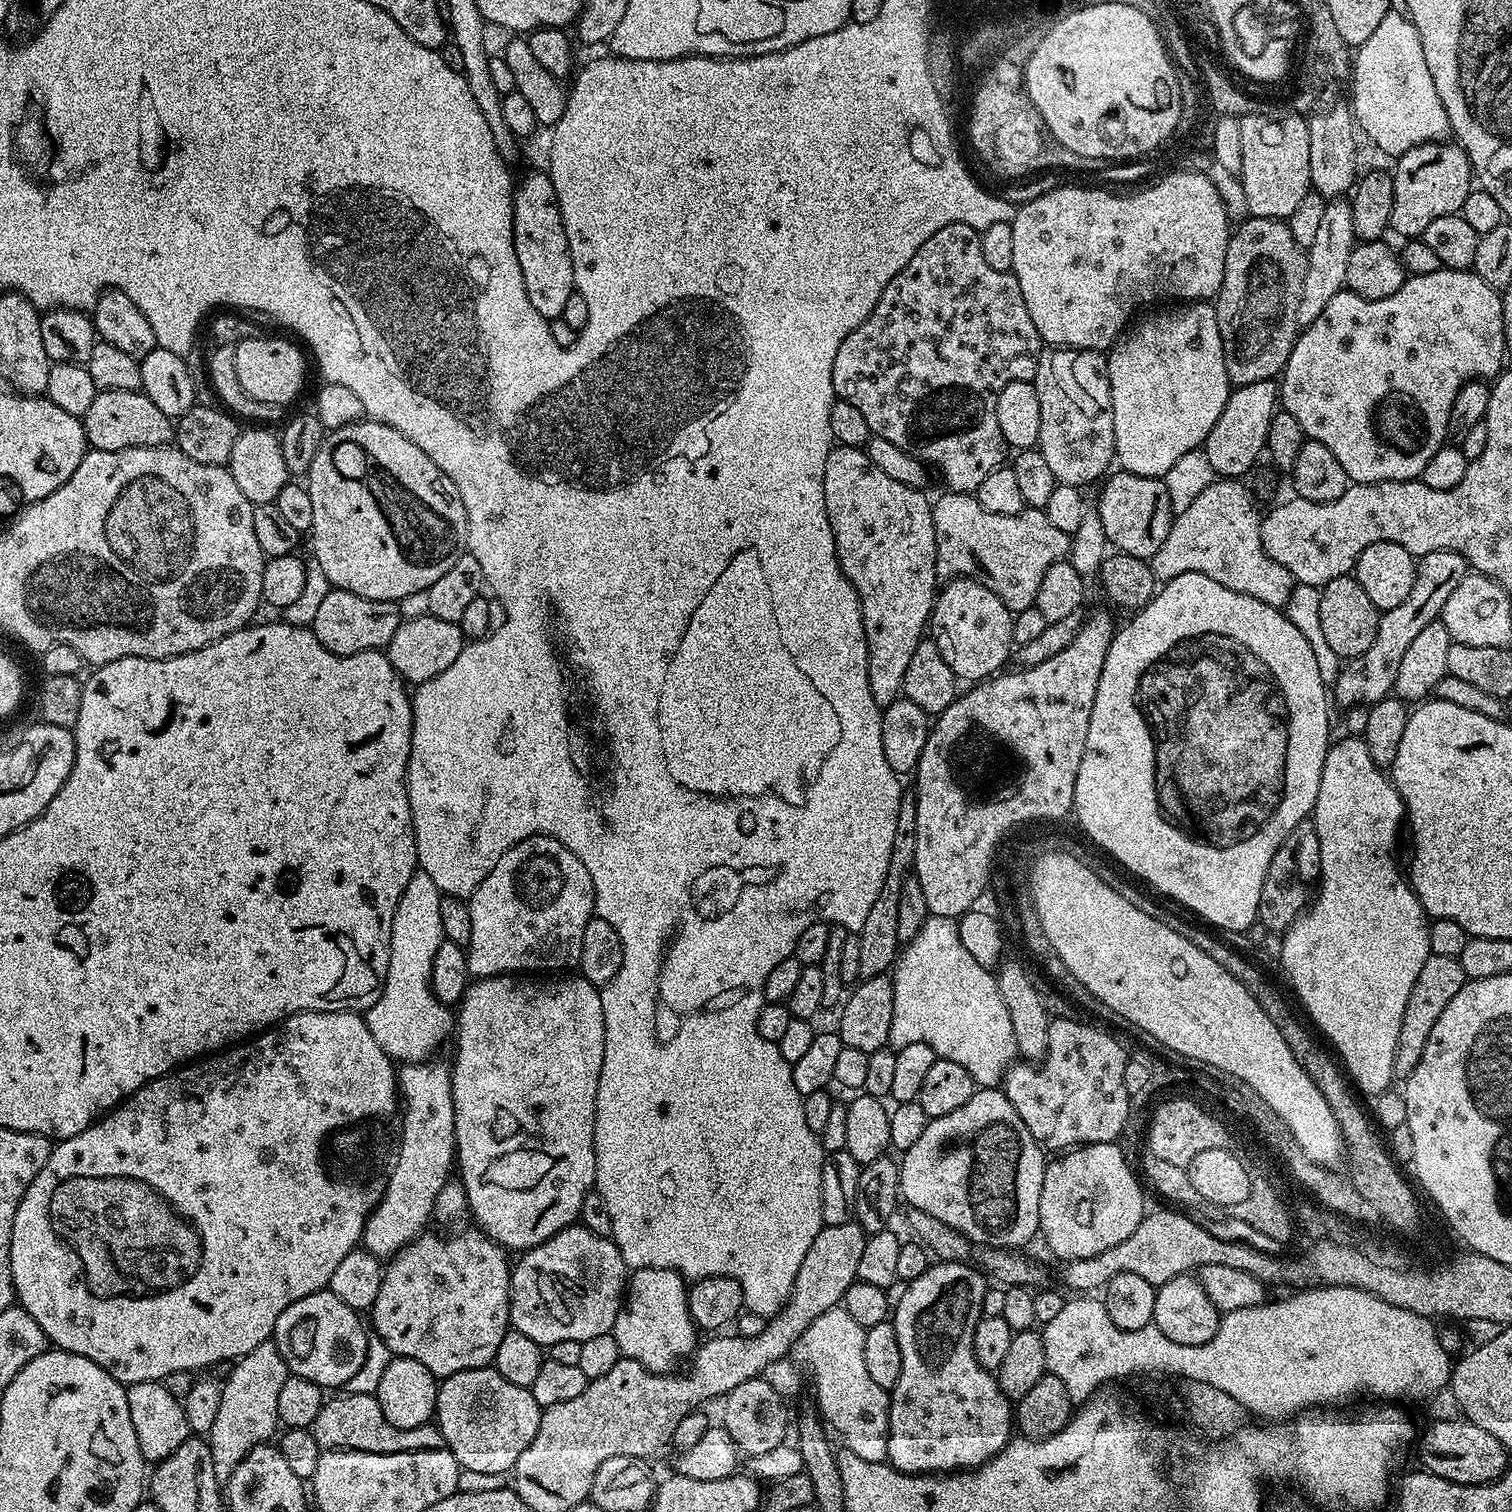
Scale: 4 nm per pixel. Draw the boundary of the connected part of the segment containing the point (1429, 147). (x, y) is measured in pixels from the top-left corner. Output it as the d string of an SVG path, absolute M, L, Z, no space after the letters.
M1455 142L1419 144L1395 157L1394 164L1394 210L1390 228L1403 238L1423 237L1426 226L1434 218L1457 215L1474 188L1472 163Z

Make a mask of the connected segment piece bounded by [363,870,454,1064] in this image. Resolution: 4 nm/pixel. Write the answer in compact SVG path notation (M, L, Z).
M416 871L410 882L406 882L406 890L402 890L402 898L398 898L392 919L390 958L382 994L378 1002L363 1013L370 1034L374 1034L374 1042L378 1042L393 1061L404 1064L427 1061L431 1057L428 1055L454 1032L453 1009L436 997L430 978L434 954L438 954L438 946L442 946L445 940L440 913L441 895L430 874L425 872Z

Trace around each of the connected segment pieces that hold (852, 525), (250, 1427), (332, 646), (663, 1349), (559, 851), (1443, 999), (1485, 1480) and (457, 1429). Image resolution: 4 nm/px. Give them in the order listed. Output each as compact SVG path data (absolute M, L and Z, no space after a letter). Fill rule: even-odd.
M843 446L833 447L830 453L830 460L833 465L840 464L840 477L837 480L829 479L824 486L824 495L828 497L828 517L830 518L830 526L832 533L836 539L836 557L840 563L840 569L844 572L844 577L854 586L854 590L860 595L860 609L862 610L862 622L864 623L864 633L866 634L866 646L868 647L868 677L870 678L870 686L877 704L887 706L901 699L904 690L904 679L906 678L906 669L910 666L910 658L914 654L914 650L918 650L921 640L925 639L926 632L924 627L929 627L930 617L932 615L932 605L935 604L938 595L938 577L936 575L936 535L934 534L934 518L932 517L932 506L929 497L924 497L925 494L919 488L911 488L910 486L902 486L902 482L894 482L894 478L889 478L887 474L882 474L882 470L878 470L878 466L874 466L874 462L870 462L867 451L864 448L846 448Z
M272 1342L250 1350L250 1354L240 1357L231 1368L228 1381L222 1384L222 1403L214 1426L206 1434L214 1458L214 1474L221 1482L230 1478L234 1466L238 1466L254 1446L267 1444L277 1435L281 1427L278 1390L282 1390L282 1382L286 1382L290 1375L286 1361Z
M332 588L322 598L318 614L310 625L312 633L330 650L339 656L349 656L359 652L387 649L394 630L402 623L399 603L391 600L367 600L353 592Z
M638 1268L631 1273L626 1284L626 1295L622 1300L622 1307L618 1318L612 1327L612 1337L618 1342L618 1350L625 1360L633 1360L646 1366L651 1372L668 1374L679 1360L687 1361L698 1347L698 1329L690 1318L688 1309L688 1289L680 1273L669 1268Z
M531 836L522 842L518 842L498 862L494 862L494 870L482 878L482 882L474 890L474 894L467 897L468 909L470 910L470 942L466 946L468 953L468 975L472 978L485 976L507 976L509 974L556 974L567 964L575 965L582 954L582 940L586 931L586 924L590 922L596 911L594 902L594 882L590 882L590 870L582 866L582 862L562 842L558 842L552 836Z
M1429 955L1426 962L1422 962L1422 971L1418 973L1418 979L1414 981L1414 990L1406 1002L1406 1010L1402 1014L1402 1030L1398 1030L1396 1049L1394 1050L1394 1062L1392 1063L1392 1075L1396 1078L1407 1078L1418 1066L1422 1058L1422 1050L1426 1050L1426 1042L1430 1038L1430 1030L1434 1030L1434 1022L1438 1022L1442 1010L1450 1003L1450 998L1462 990L1466 983L1466 977L1460 961L1457 958L1442 958Z
M1463 1418L1434 1421L1421 1436L1419 1433L1418 1444L1419 1440L1423 1471L1432 1472L1438 1478L1446 1478L1450 1482L1466 1486L1489 1484L1510 1466L1510 1453L1504 1449L1502 1442L1498 1442L1490 1430L1482 1430L1482 1426L1474 1426L1474 1422Z
M495 1367L462 1370L439 1381L436 1389L435 1427L440 1429L444 1447L454 1454L463 1470L482 1474L508 1474L518 1462L522 1450L538 1434L541 1409L534 1402L531 1388L506 1382Z

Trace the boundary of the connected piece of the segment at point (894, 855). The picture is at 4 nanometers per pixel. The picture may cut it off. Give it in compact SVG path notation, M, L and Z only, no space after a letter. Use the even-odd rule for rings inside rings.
M904 794L900 797L898 826L894 829L894 846L890 850L890 866L886 870L882 890L878 894L878 898L874 898L874 906L870 906L870 911L866 914L866 922L860 924L858 970L861 977L883 976L897 961L898 951L902 946L898 938L898 904L901 897L902 882L913 873L916 867L917 846L918 814L916 813L916 797L912 794Z

